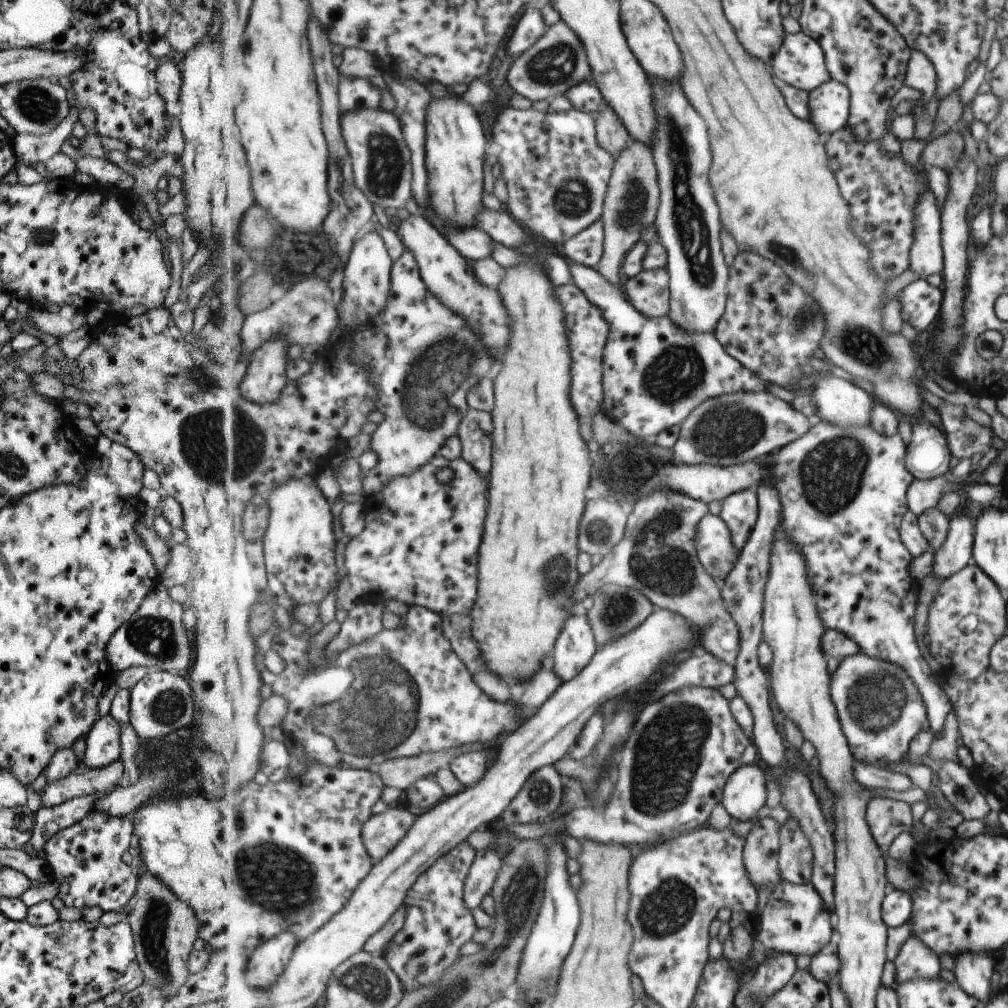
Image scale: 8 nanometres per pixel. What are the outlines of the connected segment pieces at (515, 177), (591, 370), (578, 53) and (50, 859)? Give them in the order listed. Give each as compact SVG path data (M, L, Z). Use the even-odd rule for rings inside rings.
M508 106L499 113L492 136L500 146L497 162L508 189L508 210L526 230L547 242L564 245L602 218L617 158L598 143L594 114L575 108L567 112L540 112Z
M574 282L568 285L557 285L556 296L565 308L565 324L569 324L569 340L573 352L573 406L577 408L579 418L594 417L603 410L604 387L604 354L608 346L611 326L604 312Z
M563 20L547 28L547 32L514 61L509 69L509 84L521 96L531 102L550 102L556 96L565 95L576 84L590 78L592 68L585 45L577 33Z
M91 810L74 825L57 831L45 844L41 854L50 866L53 878L58 884L57 898L64 906L74 906L80 911L93 905L98 906L102 912L109 910L119 911L125 906L127 900L134 895L138 872L121 861L123 852L129 848L132 834L132 821L130 817L110 817L105 813Z

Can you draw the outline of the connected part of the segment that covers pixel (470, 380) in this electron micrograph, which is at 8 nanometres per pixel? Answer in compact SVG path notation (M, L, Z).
M405 250L393 263L392 281L393 288L388 306L370 324L357 331L352 340L354 346L352 356L357 364L365 365L370 370L372 381L380 392L376 409L385 418L371 434L370 448L377 456L377 463L362 475L363 494L372 496L383 491L393 479L415 475L439 454L448 438L458 434L461 421L468 415L470 409L468 403L470 388L473 388L483 376L487 376L493 368L491 356L487 354L479 336L473 334L466 320L445 306L428 289L412 251Z

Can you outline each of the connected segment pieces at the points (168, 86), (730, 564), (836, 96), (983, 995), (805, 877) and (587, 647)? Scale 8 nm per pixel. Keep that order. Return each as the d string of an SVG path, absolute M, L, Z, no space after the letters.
M170 57L163 64L158 65L155 73L156 89L163 99L165 114L169 117L177 117L180 112L179 95L181 75Z
M709 513L701 519L696 534L700 561L713 579L722 583L736 567L740 554L732 530L720 514Z
M832 78L810 92L811 122L825 138L847 128L851 106L850 88L840 80Z
M960 953L955 956L952 973L955 983L975 1000L987 1003L992 996L989 976L994 971L993 961L997 955L984 953L983 955L972 955L971 953Z
M791 814L780 830L780 871L782 878L795 884L812 882L815 850L802 824Z
M573 615L557 639L550 663L562 682L569 682L588 667L597 651L596 636L588 616Z

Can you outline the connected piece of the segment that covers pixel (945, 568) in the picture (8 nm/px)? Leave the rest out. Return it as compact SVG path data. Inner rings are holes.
M966 511L948 519L948 531L943 544L935 551L932 572L946 579L971 562L972 536L970 517Z

